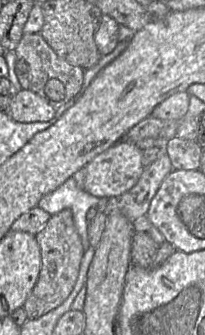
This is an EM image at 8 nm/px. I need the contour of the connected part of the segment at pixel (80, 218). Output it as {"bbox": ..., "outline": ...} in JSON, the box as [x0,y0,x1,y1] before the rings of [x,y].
{"bbox":[37,177,107,251],"outline":[[[70,177],[56,190],[43,196],[37,206],[50,215],[55,215],[64,209],[70,209],[76,229],[86,251],[90,246],[87,212],[92,207],[103,209],[107,199],[89,194],[83,188],[79,188],[75,179]]]}

